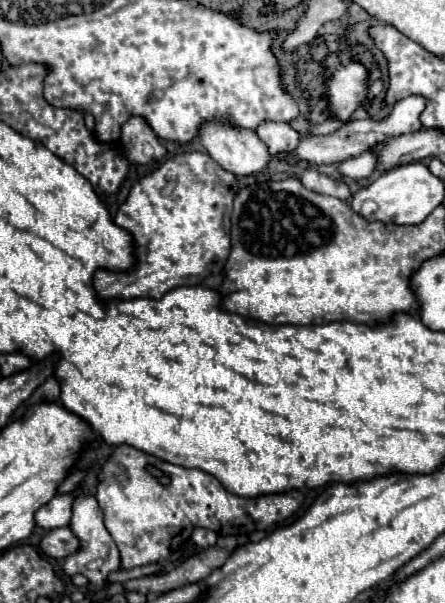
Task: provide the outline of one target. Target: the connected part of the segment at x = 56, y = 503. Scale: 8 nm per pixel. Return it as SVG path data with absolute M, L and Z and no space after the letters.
M72 494L54 496L46 506L42 506L34 514L36 526L40 526L44 530L54 530L54 528L60 528L60 526L68 526L70 524L72 502L74 502Z

